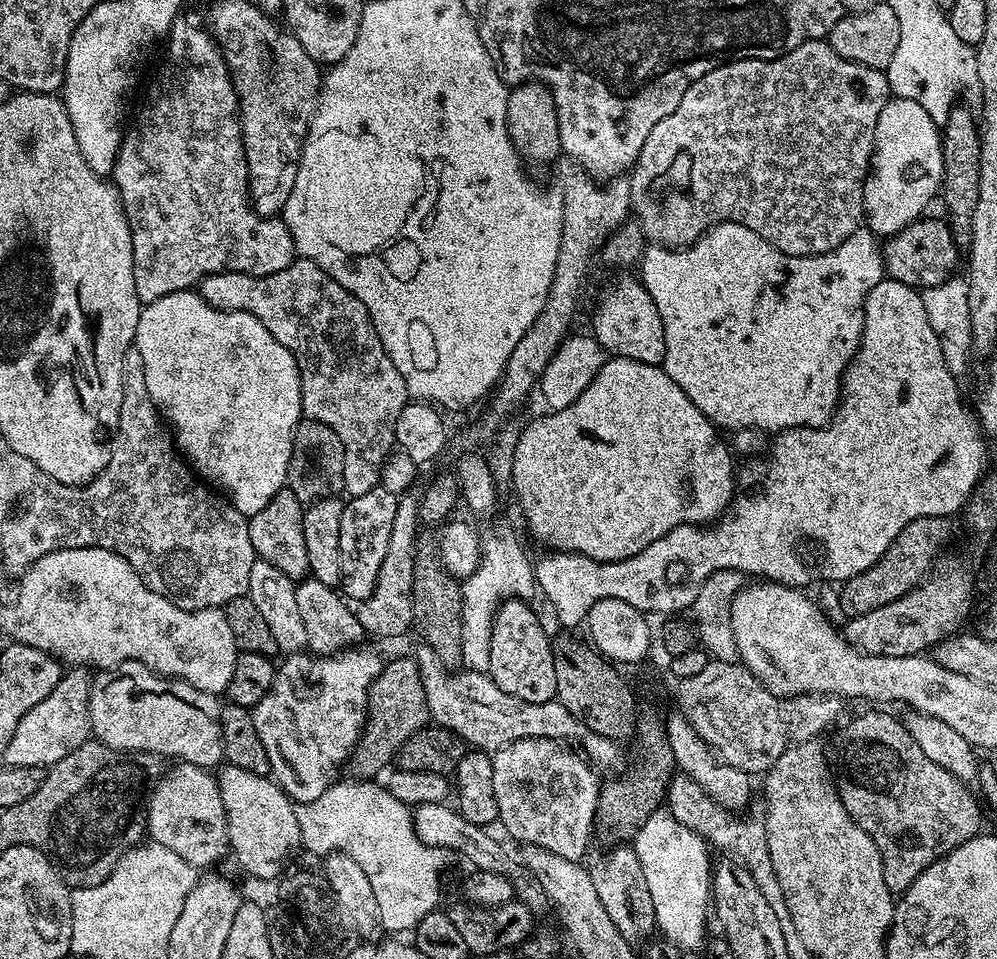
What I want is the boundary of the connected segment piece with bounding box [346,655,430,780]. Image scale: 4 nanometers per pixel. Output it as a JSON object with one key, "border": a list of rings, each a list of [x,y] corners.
{"border":[[[411,655],[389,659],[368,687],[368,719],[364,721],[364,731],[360,733],[356,749],[346,761],[347,775],[358,780],[379,777],[395,761],[402,742],[425,727],[429,720],[422,674],[415,659]]]}

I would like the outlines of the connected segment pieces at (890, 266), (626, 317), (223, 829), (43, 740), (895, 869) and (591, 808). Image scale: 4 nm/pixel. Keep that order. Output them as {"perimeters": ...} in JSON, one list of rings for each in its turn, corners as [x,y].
{"perimeters":[[[[921,218],[914,221],[910,226],[906,226],[902,231],[895,232],[893,236],[887,237],[883,241],[882,251],[884,254],[884,271],[889,277],[898,282],[902,282],[906,286],[917,290],[925,288],[933,288],[938,286],[944,280],[953,279],[956,263],[961,263],[962,248],[956,242],[956,234],[952,231],[947,223],[944,224],[940,220],[928,220],[929,218]]],[[[624,274],[604,292],[596,313],[592,316],[591,335],[604,347],[605,352],[613,357],[621,356],[627,360],[637,360],[643,364],[663,365],[668,337],[658,306],[648,293],[648,287],[632,274]]],[[[176,762],[173,768],[157,780],[148,798],[148,831],[153,841],[168,850],[174,850],[178,858],[197,870],[208,870],[224,855],[229,855],[228,819],[226,806],[222,804],[219,779],[209,769],[193,764]]],[[[84,666],[69,667],[61,675],[58,686],[54,686],[54,690],[50,690],[50,694],[29,710],[22,722],[18,722],[18,730],[2,754],[3,763],[7,766],[38,766],[47,769],[66,758],[66,754],[74,754],[78,746],[87,744],[92,736],[91,689],[92,676],[89,669]]],[[[864,712],[861,716],[854,717],[840,732],[840,772],[838,768],[840,801],[846,806],[846,810],[854,818],[854,822],[858,822],[858,826],[862,826],[862,830],[866,830],[866,834],[870,834],[870,838],[874,838],[880,856],[884,860],[886,886],[893,894],[904,893],[924,873],[926,866],[935,862],[936,857],[944,856],[950,850],[962,846],[962,842],[974,838],[981,831],[980,804],[972,797],[971,790],[964,784],[967,783],[961,777],[954,775],[953,772],[947,772],[945,768],[938,766],[938,762],[930,762],[930,758],[926,758],[926,754],[922,752],[922,746],[918,746],[918,742],[914,742],[914,738],[910,738],[903,723],[899,719],[895,720],[888,712]]],[[[550,738],[514,741],[495,751],[493,781],[498,822],[521,844],[550,850],[560,858],[581,861],[595,827],[600,777],[583,755]]]]}

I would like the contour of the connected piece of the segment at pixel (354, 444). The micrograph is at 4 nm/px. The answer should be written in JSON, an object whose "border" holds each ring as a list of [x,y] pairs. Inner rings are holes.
{"border":[[[303,258],[293,260],[292,265],[286,270],[278,270],[278,274],[251,276],[245,272],[215,272],[200,281],[198,291],[201,298],[215,308],[222,308],[225,312],[248,312],[254,318],[258,318],[262,322],[262,326],[266,326],[266,330],[270,330],[270,334],[274,334],[274,338],[278,338],[278,342],[282,342],[282,346],[286,346],[291,350],[296,359],[298,370],[300,371],[300,389],[302,390],[301,413],[303,413],[307,419],[317,420],[326,426],[330,426],[338,434],[338,438],[342,438],[342,446],[346,450],[344,492],[347,493],[349,497],[354,497],[361,496],[377,488],[381,483],[384,464],[397,447],[396,423],[398,422],[398,414],[402,414],[402,410],[405,404],[409,403],[410,397],[406,382],[402,378],[402,374],[398,372],[398,366],[394,366],[390,354],[388,354],[382,346],[382,342],[376,333],[376,327],[372,325],[372,319],[363,302],[354,294],[350,294],[350,290],[346,290],[341,284],[334,282],[334,278],[330,278],[330,274],[326,274],[321,270],[313,260]]]}

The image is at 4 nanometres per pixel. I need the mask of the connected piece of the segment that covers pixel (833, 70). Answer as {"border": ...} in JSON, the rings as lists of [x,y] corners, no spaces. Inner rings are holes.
{"border":[[[827,40],[802,42],[802,46],[773,60],[731,60],[728,64],[718,66],[714,70],[710,70],[710,74],[702,74],[702,78],[698,78],[698,82],[694,82],[690,86],[690,90],[686,90],[686,94],[682,94],[682,102],[678,102],[678,106],[674,106],[674,110],[670,114],[666,114],[666,118],[662,118],[662,122],[658,122],[658,126],[654,126],[654,130],[650,130],[650,138],[646,138],[646,146],[642,146],[636,163],[630,169],[632,212],[635,219],[643,228],[645,237],[657,245],[665,248],[687,248],[688,245],[696,243],[700,239],[698,230],[692,230],[692,232],[676,230],[676,234],[682,234],[688,238],[672,236],[674,232],[672,232],[670,224],[662,222],[662,214],[660,214],[662,208],[658,206],[656,200],[660,200],[664,206],[664,202],[672,196],[688,196],[690,194],[690,208],[694,208],[694,204],[696,204],[694,188],[692,188],[694,172],[692,172],[692,162],[688,160],[688,156],[734,156],[734,158],[742,156],[742,158],[746,158],[746,166],[756,166],[756,168],[752,168],[752,182],[754,180],[758,182],[758,218],[744,218],[744,225],[757,232],[762,238],[766,238],[766,242],[770,242],[778,250],[791,256],[817,256],[823,252],[834,250],[842,242],[846,242],[850,238],[850,234],[857,232],[865,223],[864,181],[868,179],[872,162],[872,147],[878,126],[878,114],[882,114],[882,106],[886,106],[889,99],[888,77],[881,69],[847,60],[838,55],[829,46]]]}

